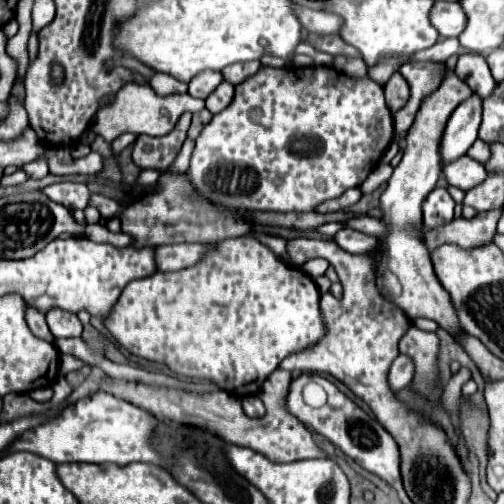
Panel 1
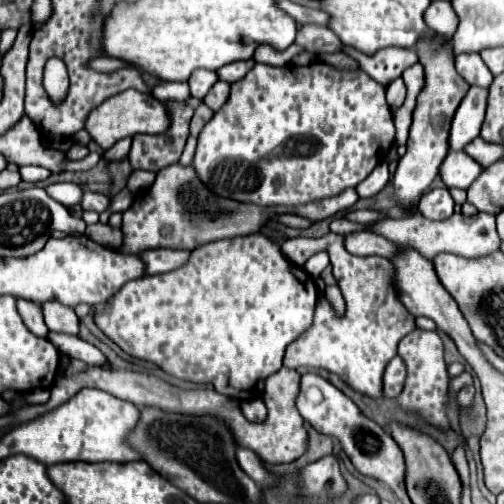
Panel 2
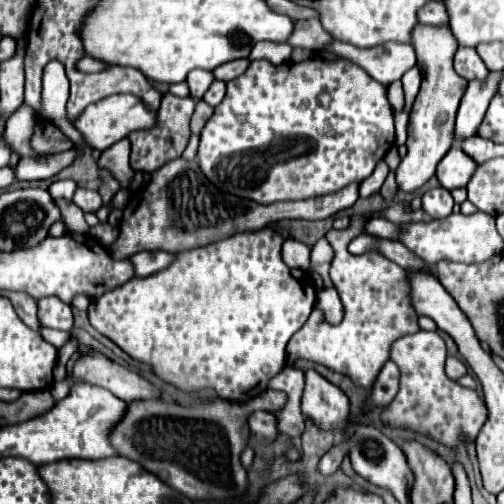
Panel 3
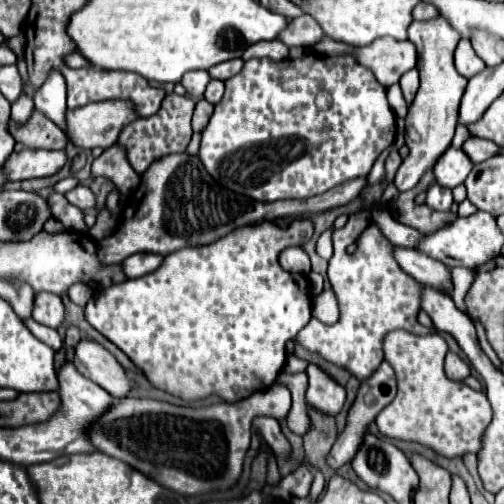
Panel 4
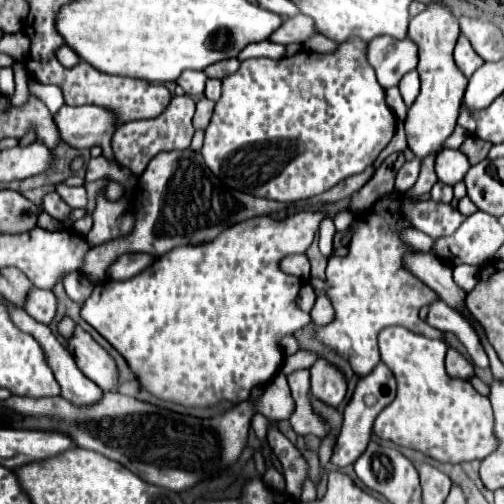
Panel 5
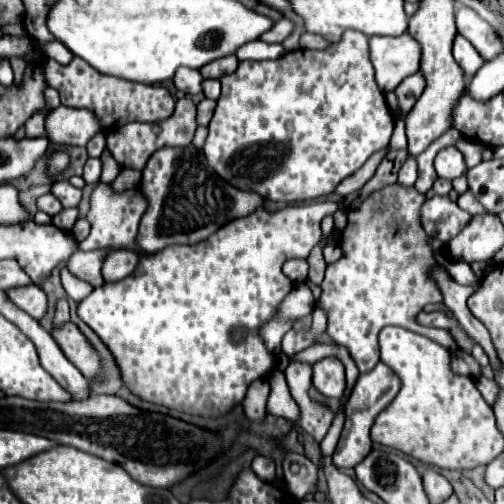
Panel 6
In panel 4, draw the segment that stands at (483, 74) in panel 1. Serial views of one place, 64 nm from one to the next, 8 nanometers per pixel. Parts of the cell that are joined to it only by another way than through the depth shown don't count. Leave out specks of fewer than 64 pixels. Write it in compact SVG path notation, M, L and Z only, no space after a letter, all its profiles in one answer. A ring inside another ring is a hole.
M460 40L458 42L456 52L454 52L454 62L456 62L456 70L466 78L472 78L474 74L478 74L486 68L482 58L476 56L470 40Z

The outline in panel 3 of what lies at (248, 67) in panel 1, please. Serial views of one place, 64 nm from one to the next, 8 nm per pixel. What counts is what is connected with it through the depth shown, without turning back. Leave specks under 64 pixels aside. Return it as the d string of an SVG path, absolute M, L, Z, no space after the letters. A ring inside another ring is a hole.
M232 60L228 64L222 64L220 68L214 68L212 74L216 80L222 80L222 82L228 82L228 80L234 80L240 76L240 72L244 72L248 68L250 60Z

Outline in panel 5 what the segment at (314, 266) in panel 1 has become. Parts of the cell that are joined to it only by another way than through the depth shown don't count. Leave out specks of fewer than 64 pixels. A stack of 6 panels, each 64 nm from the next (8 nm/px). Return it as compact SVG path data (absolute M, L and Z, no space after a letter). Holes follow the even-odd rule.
M324 218L320 224L320 252L324 256L330 256L333 251L333 238L336 233L334 222L330 218Z

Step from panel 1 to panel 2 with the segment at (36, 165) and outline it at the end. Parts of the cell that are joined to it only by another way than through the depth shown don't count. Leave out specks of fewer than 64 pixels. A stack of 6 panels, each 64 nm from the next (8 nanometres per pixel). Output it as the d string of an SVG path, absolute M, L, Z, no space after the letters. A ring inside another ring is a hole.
M20 166L20 176L24 182L38 182L38 180L46 180L52 172L48 172L46 168L40 166Z

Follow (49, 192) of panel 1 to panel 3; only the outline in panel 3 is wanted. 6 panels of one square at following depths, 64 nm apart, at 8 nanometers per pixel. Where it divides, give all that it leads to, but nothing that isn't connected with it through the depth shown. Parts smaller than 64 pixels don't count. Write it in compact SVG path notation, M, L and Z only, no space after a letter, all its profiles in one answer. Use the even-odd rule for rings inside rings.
M61 180L52 183L52 186L48 188L48 192L50 192L52 198L68 198L68 200L70 200L76 189L77 184L74 181Z

